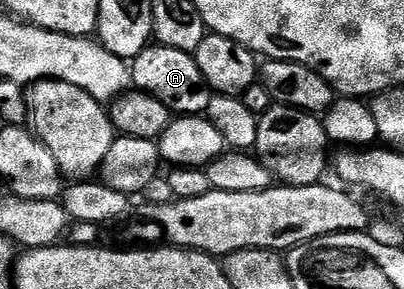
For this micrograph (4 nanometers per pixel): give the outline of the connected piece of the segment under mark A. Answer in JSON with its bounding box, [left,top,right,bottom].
[130,43,214,115]

